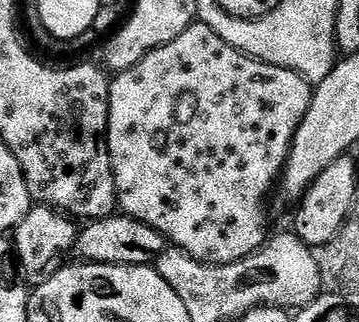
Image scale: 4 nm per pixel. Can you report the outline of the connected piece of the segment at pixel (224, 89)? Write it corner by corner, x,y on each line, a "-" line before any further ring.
201,21
192,23
189,29
185,29
185,33
181,33
181,37
169,41
169,45
153,49
145,57
141,57
137,65
118,72
110,80
110,84
107,148
111,158
111,172
115,178
118,210
157,229
157,233
161,233
170,246
180,247
190,259
202,263
236,263
258,251
269,238
267,194
274,187
276,190
280,182
283,167
291,152
291,142
311,104
312,84
306,83
296,71
269,65
233,49
233,45
221,41
221,37
217,37
217,33
213,33
213,29
209,29
209,25

